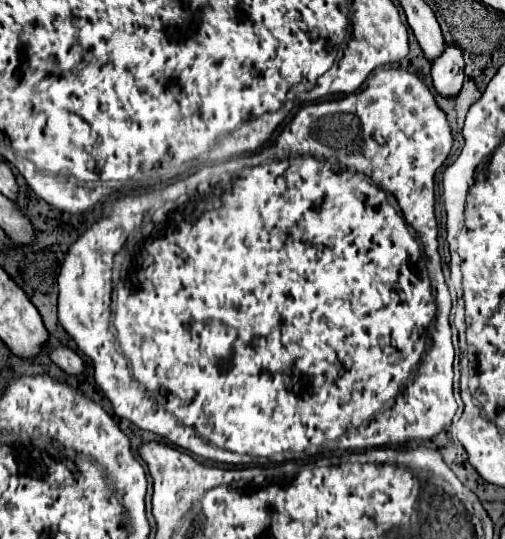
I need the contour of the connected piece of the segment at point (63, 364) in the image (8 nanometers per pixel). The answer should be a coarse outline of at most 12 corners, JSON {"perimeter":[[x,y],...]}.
{"perimeter":[[68,347],[50,349],[50,359],[68,375],[82,375],[84,361]]}

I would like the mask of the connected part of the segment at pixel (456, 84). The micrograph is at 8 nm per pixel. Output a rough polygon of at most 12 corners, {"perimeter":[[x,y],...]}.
{"perimeter":[[446,43],[432,63],[432,83],[456,97],[464,81],[462,51]]}

